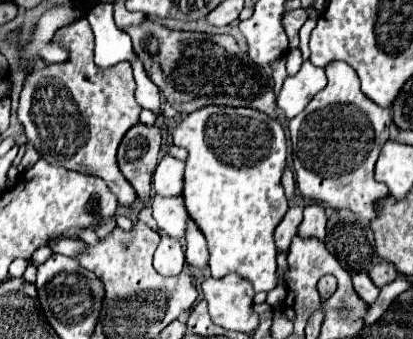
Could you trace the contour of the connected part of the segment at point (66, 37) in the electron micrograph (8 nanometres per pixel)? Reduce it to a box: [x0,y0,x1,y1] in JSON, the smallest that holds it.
[18,19,142,207]

